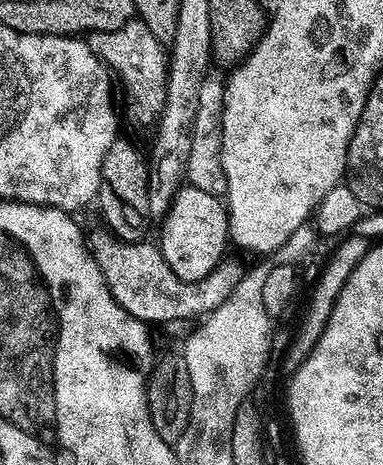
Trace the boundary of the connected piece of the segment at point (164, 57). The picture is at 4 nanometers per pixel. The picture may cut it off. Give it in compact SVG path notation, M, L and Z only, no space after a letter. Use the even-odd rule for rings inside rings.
M137 19L128 22L116 31L100 31L89 34L91 49L115 74L122 76L126 87L126 101L130 106L126 113L138 125L153 126L162 115L166 102L166 75L168 72L168 49L161 45L148 31L148 27Z

